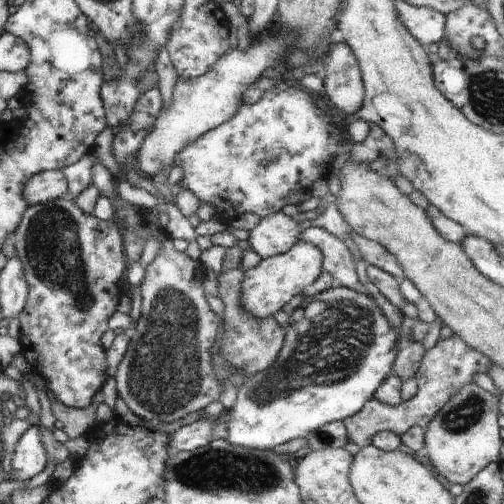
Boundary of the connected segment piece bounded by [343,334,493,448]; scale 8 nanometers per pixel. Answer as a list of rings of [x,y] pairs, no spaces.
[[[458,335],[439,340],[435,346],[424,353],[420,368],[415,376],[417,393],[414,398],[402,401],[398,406],[382,404],[377,398],[372,398],[356,414],[343,420],[348,440],[360,446],[371,444],[372,437],[382,431],[404,434],[412,427],[424,427],[438,414],[438,411],[448,402],[454,393],[473,381],[474,374],[487,373],[492,361],[481,352],[470,348]]]

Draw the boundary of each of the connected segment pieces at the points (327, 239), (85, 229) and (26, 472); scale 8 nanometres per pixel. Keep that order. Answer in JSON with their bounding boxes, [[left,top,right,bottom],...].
[[300,226,375,302],[13,195,128,409],[12,425,48,480]]

